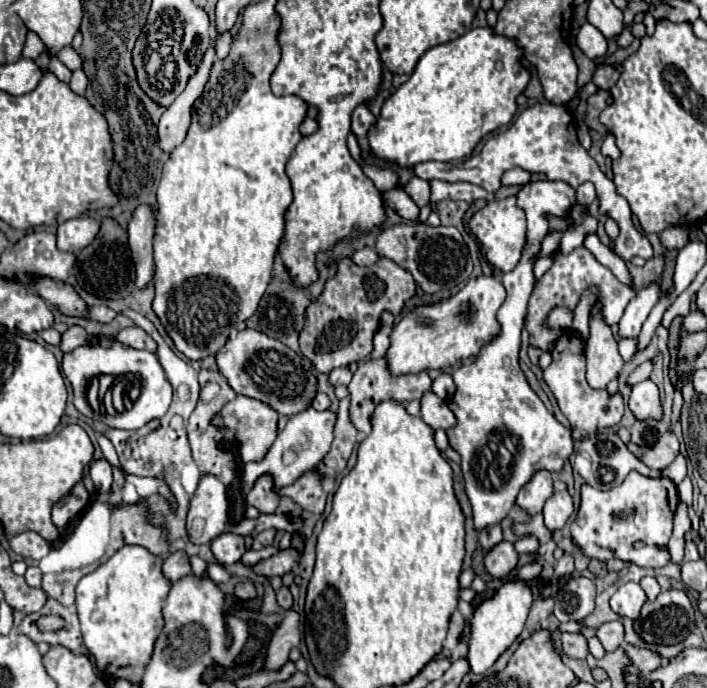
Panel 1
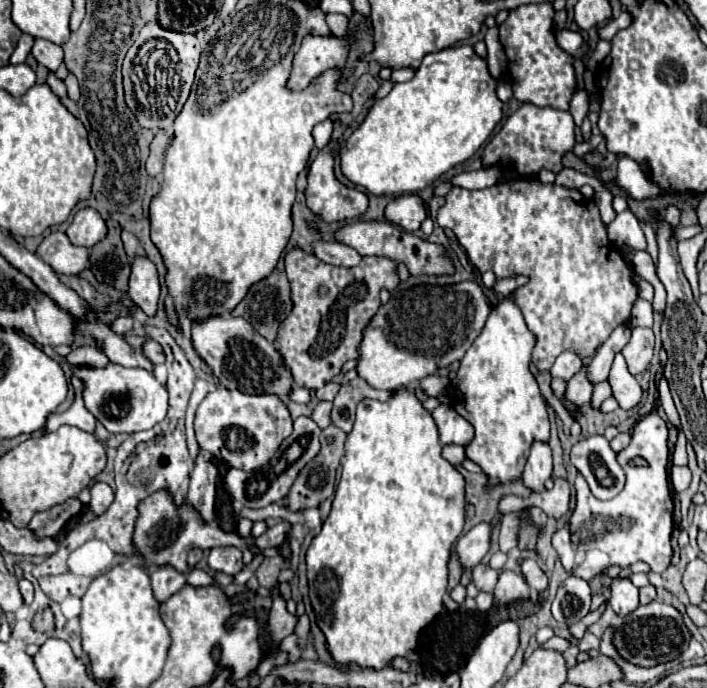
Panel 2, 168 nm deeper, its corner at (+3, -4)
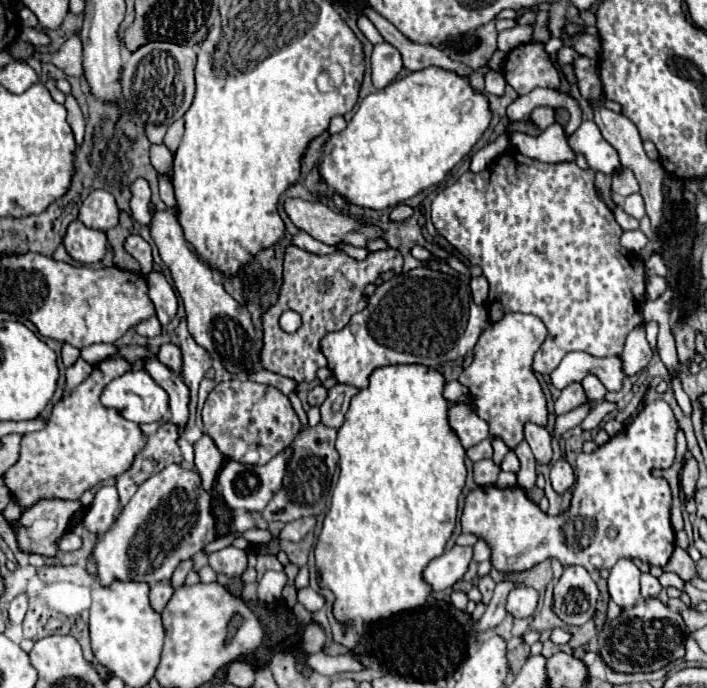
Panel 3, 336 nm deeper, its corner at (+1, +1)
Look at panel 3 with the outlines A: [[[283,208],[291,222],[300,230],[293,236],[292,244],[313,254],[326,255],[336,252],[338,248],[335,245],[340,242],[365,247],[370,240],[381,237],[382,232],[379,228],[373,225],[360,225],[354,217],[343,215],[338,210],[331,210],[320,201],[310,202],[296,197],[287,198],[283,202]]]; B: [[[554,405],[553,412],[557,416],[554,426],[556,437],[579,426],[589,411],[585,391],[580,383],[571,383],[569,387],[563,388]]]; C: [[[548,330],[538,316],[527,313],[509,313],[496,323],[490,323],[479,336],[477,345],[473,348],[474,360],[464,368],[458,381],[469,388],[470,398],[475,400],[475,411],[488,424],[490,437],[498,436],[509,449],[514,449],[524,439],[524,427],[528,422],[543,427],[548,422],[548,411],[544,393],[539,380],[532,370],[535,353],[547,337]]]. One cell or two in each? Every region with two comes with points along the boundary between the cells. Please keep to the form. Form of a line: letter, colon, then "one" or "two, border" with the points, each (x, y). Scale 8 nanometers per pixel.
A: two, border (300, 231), (306, 231), (313, 238), (334, 246)
B: two, border (587, 404), (583, 403), (557, 417)
C: one

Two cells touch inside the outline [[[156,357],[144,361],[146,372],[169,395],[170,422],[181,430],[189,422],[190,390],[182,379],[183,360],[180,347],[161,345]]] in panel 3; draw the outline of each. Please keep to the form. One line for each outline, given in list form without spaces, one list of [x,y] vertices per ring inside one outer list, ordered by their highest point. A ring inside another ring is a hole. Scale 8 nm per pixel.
[[[167,343],[161,345],[158,351],[156,358],[159,359],[159,362],[165,364],[165,367],[175,372],[177,376],[182,377],[183,360],[180,347],[176,346],[174,343]]]
[[[149,357],[144,361],[146,372],[164,388],[169,395],[170,405],[170,422],[181,430],[185,429],[189,422],[189,403],[190,403],[190,390],[187,388],[182,377],[177,376],[175,372],[165,367],[165,364],[159,362],[156,357]]]

